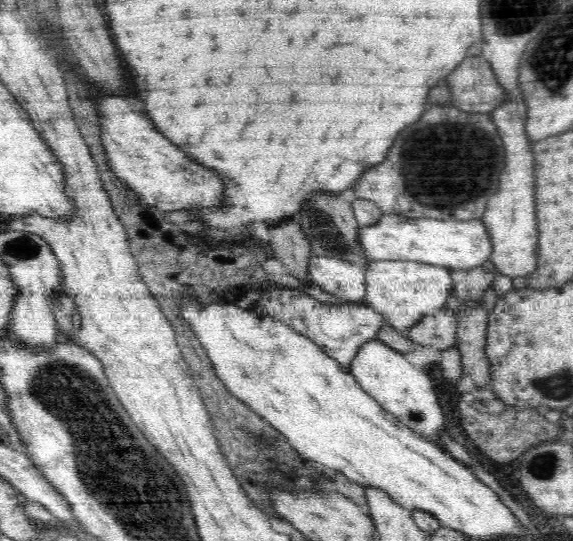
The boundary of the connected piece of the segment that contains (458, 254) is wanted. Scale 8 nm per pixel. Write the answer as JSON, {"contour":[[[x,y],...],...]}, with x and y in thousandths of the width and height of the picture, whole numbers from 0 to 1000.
{"contour":[[[670,396],[658,414],[627,423],[625,449],[644,484],[721,482],[798,499],[839,492],[860,470],[860,449],[845,412],[836,405],[770,409],[759,403],[710,405],[700,397]]]}

